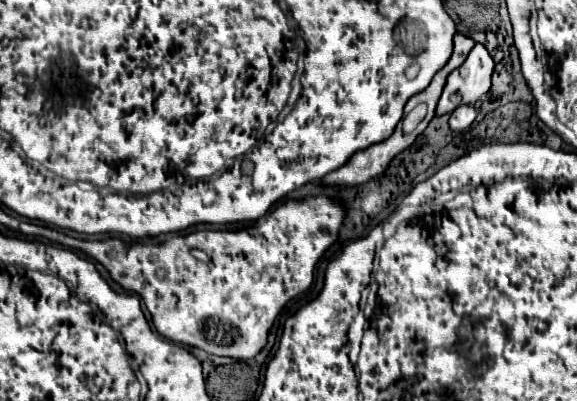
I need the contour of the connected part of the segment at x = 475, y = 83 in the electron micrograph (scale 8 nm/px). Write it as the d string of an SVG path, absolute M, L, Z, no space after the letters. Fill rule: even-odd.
M476 43L464 65L448 75L448 83L438 101L436 115L446 115L464 103L476 103L484 93L488 93L494 65L496 63L484 43Z

